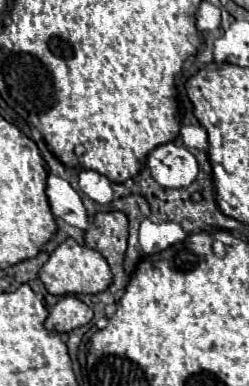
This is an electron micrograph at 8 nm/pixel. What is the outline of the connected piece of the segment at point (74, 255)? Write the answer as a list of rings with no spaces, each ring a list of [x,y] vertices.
[[[67,238],[45,262],[45,266],[39,272],[39,278],[49,294],[53,296],[65,296],[65,294],[97,294],[103,292],[111,284],[111,270],[107,260],[87,246],[79,246],[73,238]]]

